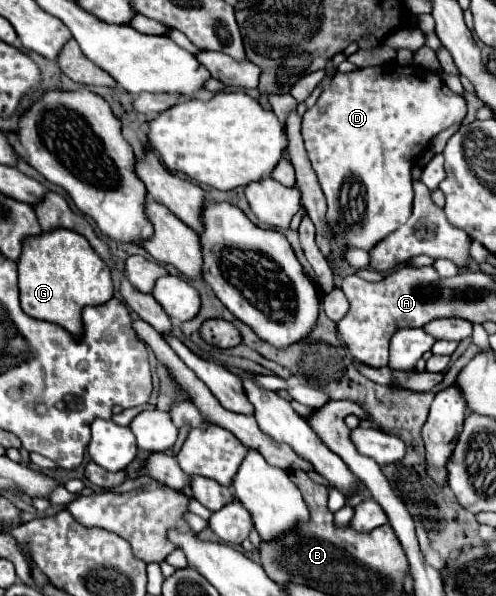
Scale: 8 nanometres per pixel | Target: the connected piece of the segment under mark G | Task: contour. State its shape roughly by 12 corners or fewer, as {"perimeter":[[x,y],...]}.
{"perimeter":[[25,239],[21,309],[83,337],[83,307],[113,297],[89,241]]}

